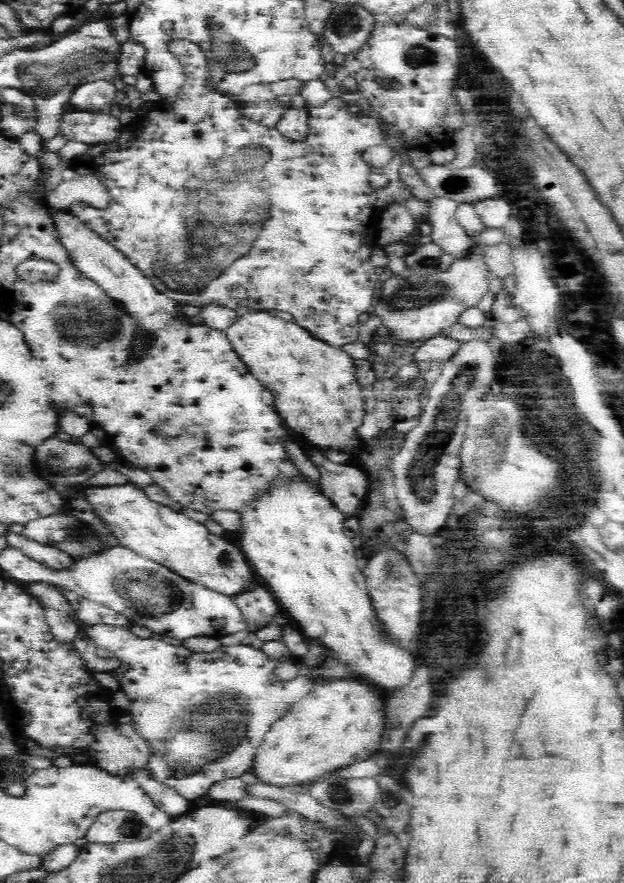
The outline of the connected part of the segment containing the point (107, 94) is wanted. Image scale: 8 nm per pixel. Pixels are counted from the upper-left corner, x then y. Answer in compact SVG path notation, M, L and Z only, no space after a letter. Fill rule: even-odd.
M98 79L81 84L71 96L69 104L75 105L82 110L100 112L104 104L112 102L116 96L116 88L110 80Z

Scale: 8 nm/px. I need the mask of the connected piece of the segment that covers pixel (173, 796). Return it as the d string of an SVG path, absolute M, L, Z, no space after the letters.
M148 768L137 772L134 777L142 785L142 788L145 788L145 791L156 803L158 809L168 813L168 816L172 819L184 815L193 806L188 799L184 799L184 797L174 792L174 790L168 789L168 787L155 781L150 776Z

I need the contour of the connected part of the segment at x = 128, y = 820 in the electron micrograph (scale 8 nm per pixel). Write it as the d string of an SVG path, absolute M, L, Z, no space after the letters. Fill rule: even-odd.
M111 810L92 820L84 839L90 842L146 840L153 831L139 814L125 810Z

